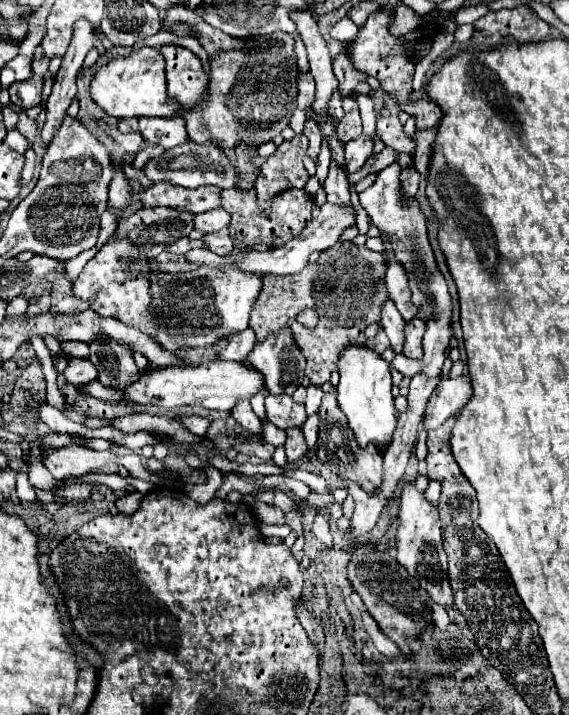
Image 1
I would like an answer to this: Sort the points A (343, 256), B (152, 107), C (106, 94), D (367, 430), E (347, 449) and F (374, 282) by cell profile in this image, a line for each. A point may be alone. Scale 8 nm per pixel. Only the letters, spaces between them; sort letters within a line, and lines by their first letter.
A F
B C
D
E

